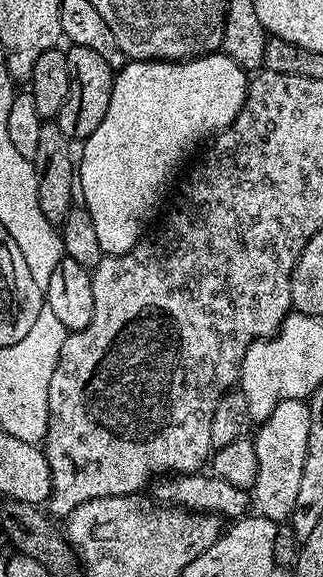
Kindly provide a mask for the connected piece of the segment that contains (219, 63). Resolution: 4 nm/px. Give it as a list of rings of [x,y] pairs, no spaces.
[[[223,52],[215,54],[203,54],[200,58],[193,58],[182,62],[133,62],[129,61],[118,71],[112,80],[112,91],[110,92],[110,108],[106,108],[106,116],[102,116],[102,124],[91,136],[83,139],[85,151],[82,160],[78,164],[78,194],[82,199],[85,210],[90,212],[90,220],[94,220],[94,228],[98,232],[98,244],[102,244],[105,255],[124,254],[130,248],[134,248],[136,243],[145,237],[144,221],[155,212],[160,206],[160,201],[164,198],[164,193],[168,190],[168,185],[172,182],[172,177],[176,174],[176,169],[184,162],[184,157],[203,140],[217,132],[225,130],[238,116],[242,104],[248,99],[249,75],[230,56]]]

